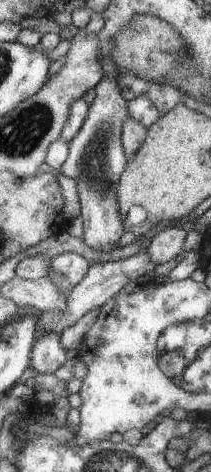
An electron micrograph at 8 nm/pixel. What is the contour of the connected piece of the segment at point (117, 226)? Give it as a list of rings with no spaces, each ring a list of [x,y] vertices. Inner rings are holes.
[[[106,71],[106,75],[99,82],[98,86],[96,86],[96,98],[94,98],[94,102],[89,106],[88,118],[82,130],[78,132],[78,136],[70,142],[69,157],[64,162],[64,168],[62,168],[61,173],[78,182],[81,217],[83,218],[84,224],[83,241],[91,250],[100,250],[101,252],[109,252],[119,248],[115,247],[115,244],[126,232],[126,226],[124,226],[124,218],[122,218],[118,200],[118,184],[120,184],[120,178],[124,176],[124,172],[128,168],[129,160],[123,147],[123,128],[126,118],[130,118],[131,111],[129,110],[130,101],[122,96],[124,92],[120,90],[118,81],[114,78],[116,75],[118,75],[117,71]]]

